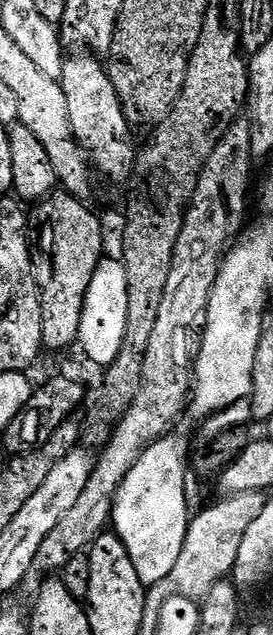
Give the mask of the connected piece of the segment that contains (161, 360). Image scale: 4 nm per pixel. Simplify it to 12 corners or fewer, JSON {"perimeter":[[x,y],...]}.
{"perimeter":[[232,123],[175,245],[139,393],[21,582],[106,534],[127,473],[187,411],[255,156]]}

